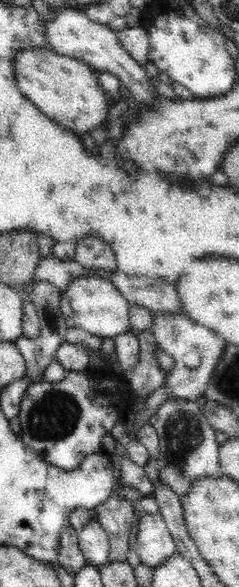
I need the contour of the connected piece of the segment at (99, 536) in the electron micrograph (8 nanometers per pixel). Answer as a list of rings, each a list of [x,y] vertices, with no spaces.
[[[89,521],[81,531],[78,531],[78,544],[87,564],[100,566],[110,562],[110,541],[107,532],[97,521]]]

